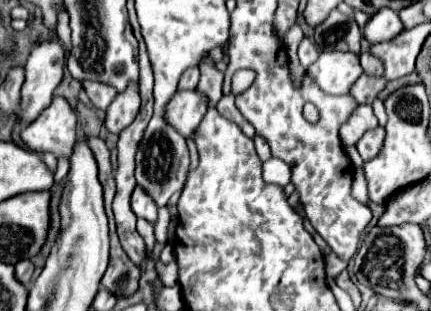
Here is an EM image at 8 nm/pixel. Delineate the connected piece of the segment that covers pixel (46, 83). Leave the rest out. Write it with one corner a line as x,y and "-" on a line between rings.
46,41
32,49
30,69
26,69
26,81
20,91
18,125
32,123
50,105
52,93
62,79
64,57
60,41

